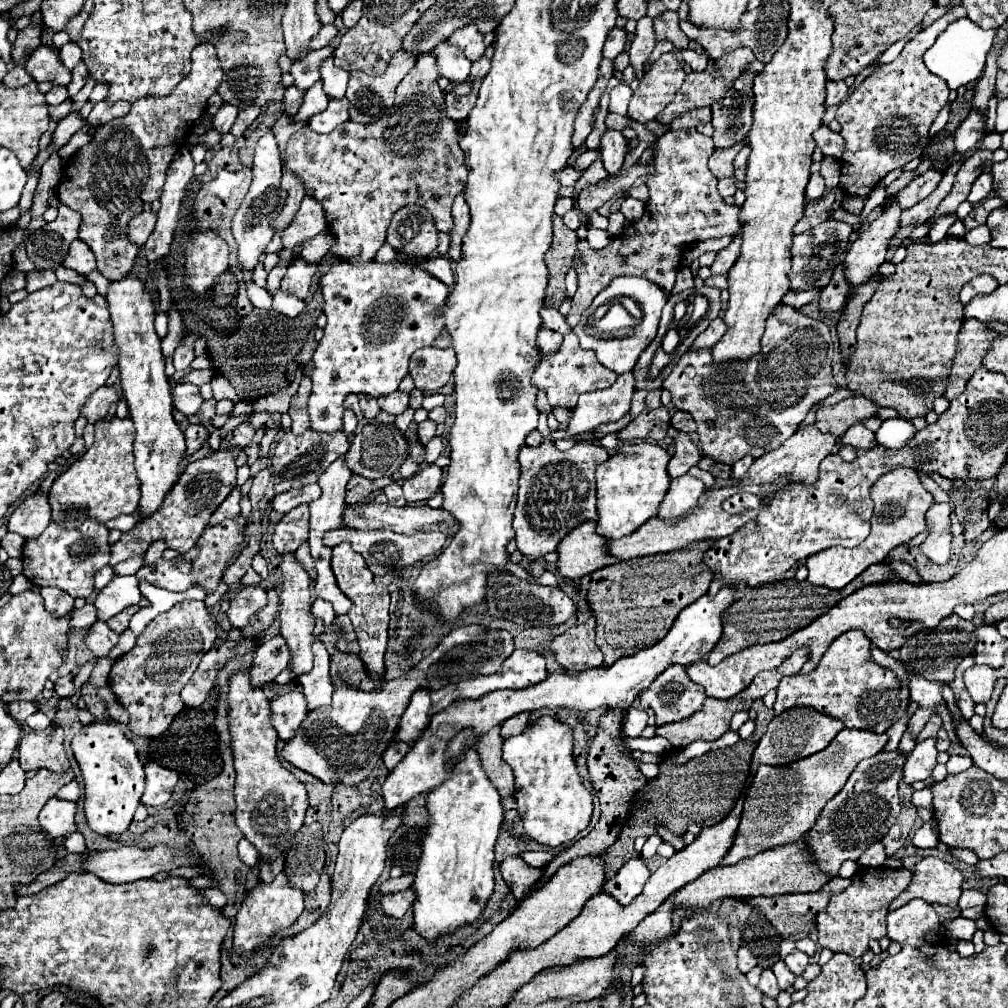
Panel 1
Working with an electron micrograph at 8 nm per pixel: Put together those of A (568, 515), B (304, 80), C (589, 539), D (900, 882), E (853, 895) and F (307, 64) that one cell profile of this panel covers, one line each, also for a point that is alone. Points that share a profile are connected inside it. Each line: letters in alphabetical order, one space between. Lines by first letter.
A
B F
C
D E

